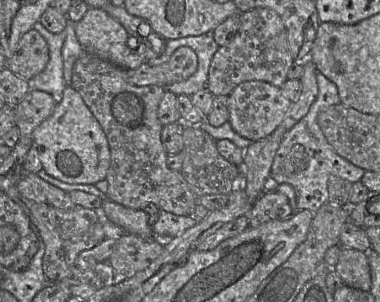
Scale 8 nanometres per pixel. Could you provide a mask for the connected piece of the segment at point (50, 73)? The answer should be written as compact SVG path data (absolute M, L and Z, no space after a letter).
M40 22L34 28L45 38L49 46L49 61L45 69L32 79L27 80L30 89L49 93L56 104L62 100L63 91L67 87L63 76L62 48L66 39L65 29L60 33L52 33Z

